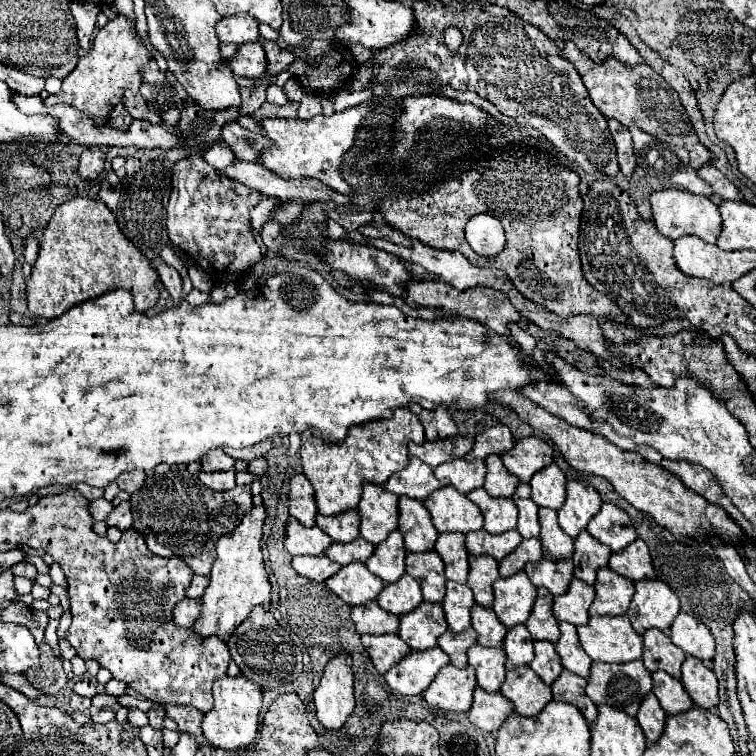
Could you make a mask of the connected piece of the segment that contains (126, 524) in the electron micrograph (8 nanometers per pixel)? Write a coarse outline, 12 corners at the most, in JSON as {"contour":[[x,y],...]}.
{"contour":[[122,501],[106,519],[108,527],[130,529],[130,503]]}

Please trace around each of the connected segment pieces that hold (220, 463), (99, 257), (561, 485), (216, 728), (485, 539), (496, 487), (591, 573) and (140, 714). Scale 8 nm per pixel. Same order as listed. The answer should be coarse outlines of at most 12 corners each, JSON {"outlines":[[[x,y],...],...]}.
{"outlines":[[[222,449],[200,459],[202,471],[234,471],[234,459]],[[102,201],[54,211],[26,283],[54,319],[122,287],[144,313],[156,269]],[[556,463],[532,477],[538,507],[564,505],[566,477]],[[246,675],[212,685],[202,731],[220,749],[256,739],[262,689]],[[484,529],[466,533],[470,555],[502,561],[520,545],[516,529],[490,535]],[[500,455],[486,459],[484,489],[512,497],[520,481],[506,471]],[[588,531],[574,541],[574,577],[594,585],[608,567],[608,545]],[[130,707],[128,721],[134,727],[148,725],[148,715]]]}

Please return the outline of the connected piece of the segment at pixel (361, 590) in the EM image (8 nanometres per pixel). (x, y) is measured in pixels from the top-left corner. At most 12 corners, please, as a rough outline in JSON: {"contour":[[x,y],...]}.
{"contour":[[350,563],[326,579],[348,605],[376,599],[384,581],[364,563]]}

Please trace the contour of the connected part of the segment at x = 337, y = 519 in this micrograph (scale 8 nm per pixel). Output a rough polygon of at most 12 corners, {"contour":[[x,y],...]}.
{"contour":[[356,509],[324,517],[316,525],[334,541],[350,543],[360,535]]}

